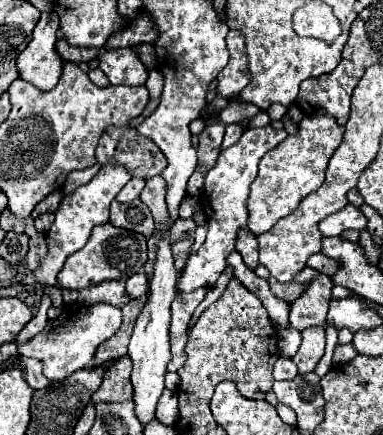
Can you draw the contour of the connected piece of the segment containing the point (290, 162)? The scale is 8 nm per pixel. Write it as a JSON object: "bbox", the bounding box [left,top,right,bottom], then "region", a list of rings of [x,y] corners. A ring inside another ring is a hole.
{"bbox":[247,115,345,235],"region":[[[317,115],[317,117],[303,117],[299,121],[299,129],[295,135],[289,135],[281,141],[275,149],[271,149],[259,163],[259,173],[251,183],[247,209],[249,209],[249,223],[247,227],[261,235],[269,231],[281,217],[289,215],[297,209],[299,201],[317,191],[325,179],[325,167],[339,147],[343,139],[345,127],[337,125],[331,115]]]}

